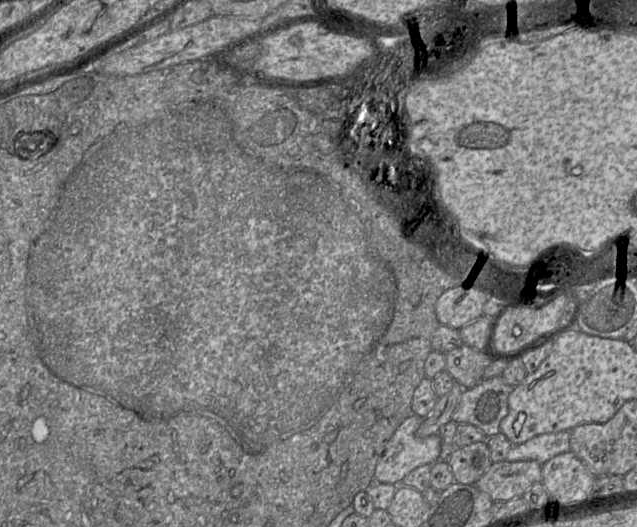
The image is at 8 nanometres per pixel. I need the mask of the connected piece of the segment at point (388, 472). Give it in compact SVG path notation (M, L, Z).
M411 414L397 428L391 439L387 442L384 453L376 465L375 482L386 484L401 483L403 478L417 467L425 464L432 465L439 460L441 437L438 434L426 438L419 438L416 435L423 420L423 417Z

